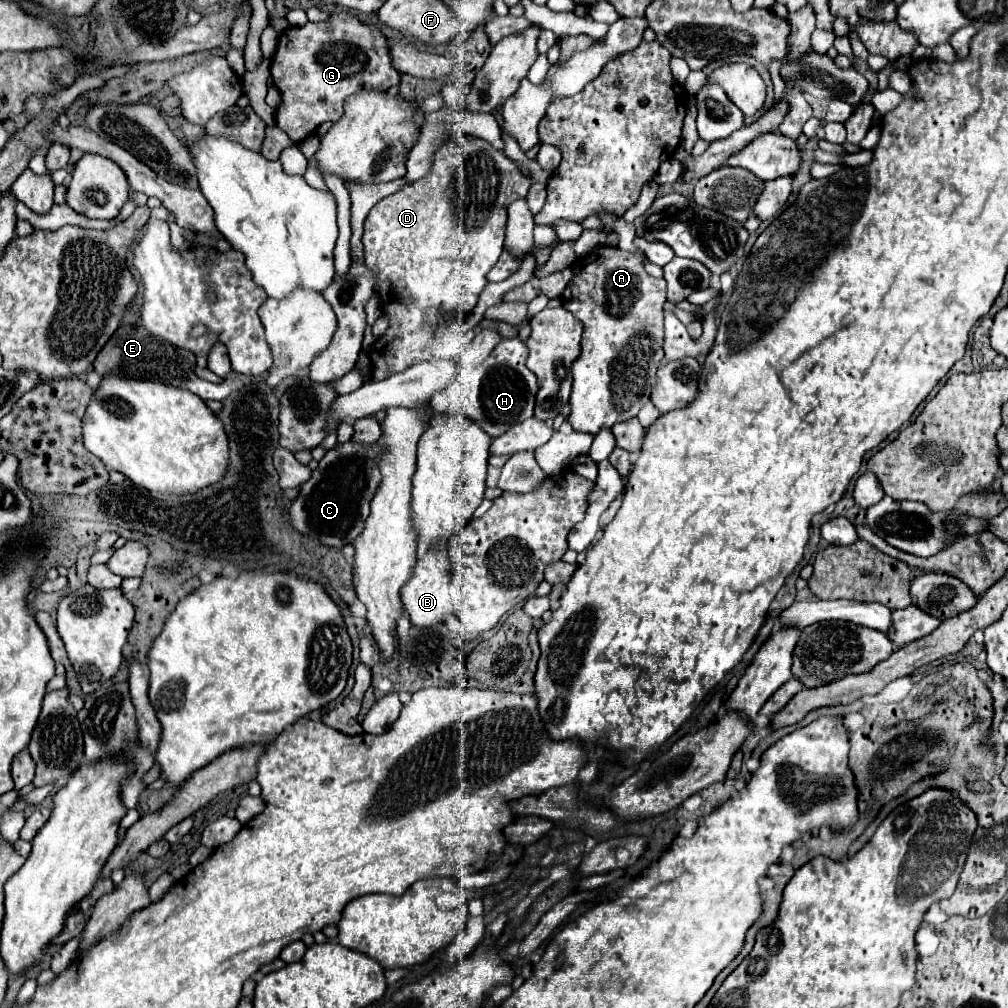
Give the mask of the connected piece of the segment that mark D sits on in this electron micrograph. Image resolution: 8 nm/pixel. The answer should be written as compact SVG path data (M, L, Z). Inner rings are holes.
M476 138L444 144L444 148L438 148L438 152L434 154L430 172L424 178L374 204L364 222L364 264L368 266L368 270L376 272L382 312L388 316L390 322L388 330L376 338L370 350L374 382L380 382L396 372L404 372L416 362L434 360L430 346L434 340L436 324L428 318L428 308L438 308L438 312L448 318L464 318L472 312L480 292L488 284L484 276L496 264L500 252L504 250L502 246L508 218L508 202L524 198L528 190L530 180L520 174L516 164L504 152L492 148L486 140Z

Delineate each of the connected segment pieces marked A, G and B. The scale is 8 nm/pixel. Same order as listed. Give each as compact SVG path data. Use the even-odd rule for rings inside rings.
M600 246L584 260L578 260L574 278L562 294L562 308L568 308L582 324L582 354L572 364L572 396L568 422L576 432L598 434L602 428L612 428L616 422L634 418L640 408L650 400L650 390L656 380L656 370L664 358L664 302L666 284L662 278L652 278L646 274L640 256L630 252L620 252L612 246Z
M350 12L332 14L326 22L306 22L300 28L292 26L284 30L278 40L278 50L272 56L270 72L276 88L282 92L282 104L276 110L276 126L284 130L292 142L302 142L326 120L338 122L344 114L344 102L348 96L362 90L388 90L400 84L400 72L392 66L388 40L376 28L362 24Z
M444 546L430 548L422 558L418 558L412 580L402 588L404 610L406 610L412 626L418 626L418 628L436 626L448 614L454 612L452 600L450 600L450 594L448 594L448 584L450 584L450 556L448 556L448 550Z

